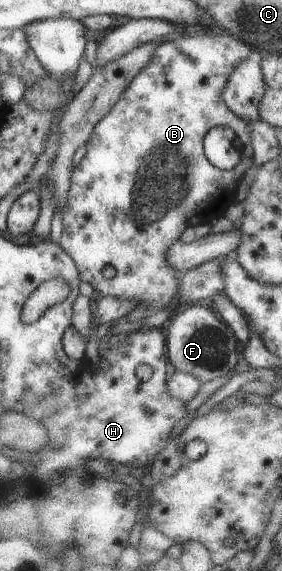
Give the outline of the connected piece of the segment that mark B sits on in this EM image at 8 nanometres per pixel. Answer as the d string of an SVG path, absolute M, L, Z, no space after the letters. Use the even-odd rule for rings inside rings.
M205 31L203 34L198 34L198 36L180 36L176 40L164 41L153 52L148 64L144 65L144 68L141 68L141 71L132 79L128 88L121 92L120 98L116 101L116 104L113 104L112 110L96 123L90 138L84 144L87 148L86 155L73 169L68 191L69 199L62 214L63 232L59 242L76 263L80 280L87 281L93 286L96 297L116 297L117 299L131 300L135 304L135 308L150 308L150 310L158 310L159 308L160 310L166 308L166 304L177 296L182 273L178 272L170 263L167 263L166 252L169 246L174 241L178 241L182 232L189 226L204 224L213 217L223 216L228 206L235 202L234 193L245 172L254 166L249 124L228 108L228 105L224 102L222 91L233 69L244 59L254 58L255 56L258 56L256 50L252 49L248 43L228 34L211 35L210 31ZM222 124L228 124L230 128L235 130L237 134L236 143L243 153L241 162L230 170L215 167L206 158L203 145L204 137L208 134L208 131ZM108 265L113 266L116 270L116 274L112 278L105 278L102 273L104 266Z

